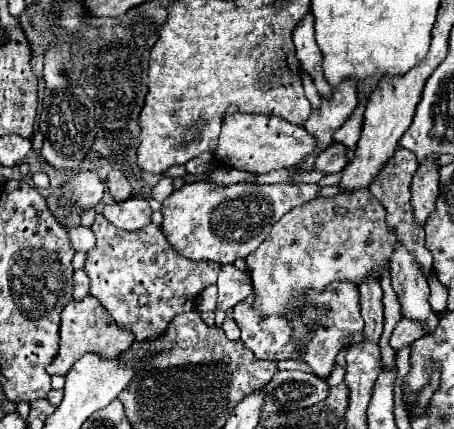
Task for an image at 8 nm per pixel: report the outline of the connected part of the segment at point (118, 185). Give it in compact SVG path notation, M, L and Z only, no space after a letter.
M111 171L107 177L107 189L113 195L113 199L119 201L127 201L131 197L131 185L127 181L127 177L121 175L121 171Z

